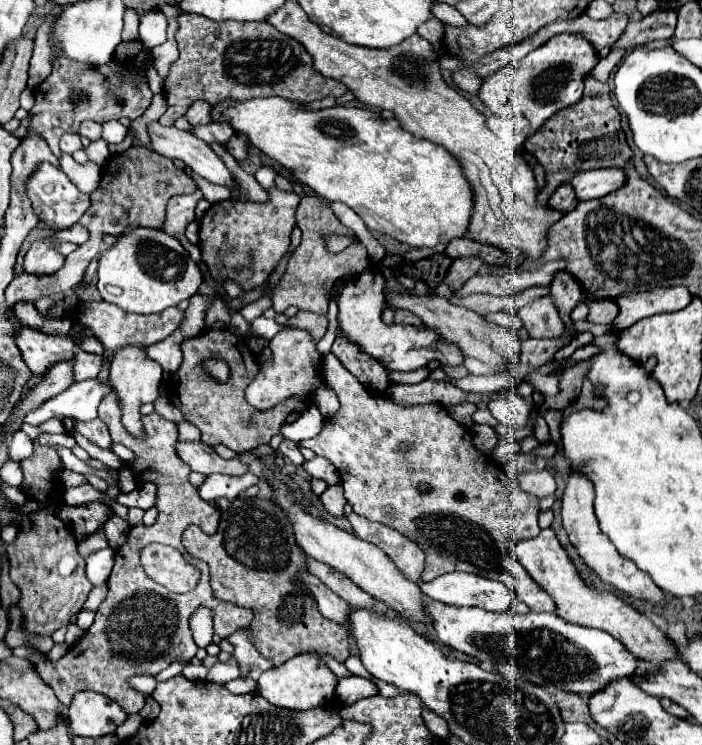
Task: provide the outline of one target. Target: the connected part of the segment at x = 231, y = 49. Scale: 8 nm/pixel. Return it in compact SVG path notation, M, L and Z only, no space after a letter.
M184 13L178 17L178 31L176 41L180 49L178 61L172 65L168 77L164 79L164 95L168 101L166 113L160 117L160 123L174 125L174 121L182 115L186 115L186 109L194 101L206 101L208 105L218 105L226 99L232 101L246 101L254 97L282 97L282 99L294 99L294 101L316 101L324 99L328 95L340 97L348 89L336 81L326 79L312 67L312 57L304 49L302 43L298 43L292 37L286 37L270 23L212 23L212 19L204 19L202 15Z

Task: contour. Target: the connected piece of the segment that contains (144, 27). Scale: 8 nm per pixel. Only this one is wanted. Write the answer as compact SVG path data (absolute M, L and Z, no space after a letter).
M146 13L140 17L140 41L144 49L152 49L166 41L166 19L158 19L158 13Z

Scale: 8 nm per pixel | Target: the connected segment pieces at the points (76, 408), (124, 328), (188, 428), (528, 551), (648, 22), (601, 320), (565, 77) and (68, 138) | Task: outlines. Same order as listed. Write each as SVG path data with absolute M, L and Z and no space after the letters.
M86 379L82 383L74 383L64 393L48 399L44 405L30 411L24 417L24 423L42 425L44 421L56 415L64 415L64 417L80 419L80 421L92 421L98 417L96 411L98 411L102 397L108 395L110 391L112 387L98 379Z
M106 301L82 303L78 309L78 323L88 325L96 333L104 349L112 349L112 351L118 351L120 347L126 347L126 345L152 345L168 337L180 325L182 317L184 317L184 311L178 311L176 307L170 307L154 315L136 315L136 313L126 313L120 307L110 305Z
M182 421L182 423L178 423L178 429L180 429L180 439L182 441L200 441L200 429L194 427L192 423Z
M552 529L540 531L540 535L534 539L520 541L514 547L514 557L528 571L528 575L540 585L540 589L544 589L552 597L552 601L556 605L556 615L562 617L564 621L602 629L602 631L610 633L614 639L622 641L628 647L628 651L632 651L638 659L650 661L656 667L662 665L664 661L680 659L674 643L668 641L668 637L646 615L632 609L622 597L618 597L614 593L600 593L582 583L576 567L572 565L570 557L558 543Z
M656 11L642 21L630 21L622 37L610 49L632 49L654 39L670 39L677 23L676 11Z
M598 299L598 301L590 301L588 303L590 311L586 321L588 323L596 323L596 325L610 325L616 315L618 315L618 305L614 301L606 301L606 299Z
M556 35L546 45L528 53L516 65L502 67L500 71L496 71L488 79L484 79L478 95L490 107L490 111L494 115L506 115L514 121L514 127L516 127L514 139L516 139L516 145L522 145L524 139L528 135L532 135L532 131L536 131L536 127L544 125L544 119L550 119L556 111L560 111L560 107L568 107L568 105L576 103L576 99L580 99L582 89L584 89L584 75L590 73L596 67L596 63L598 63L598 53L592 49L592 45L584 37L580 37L580 35Z
M68 133L68 135L64 135L64 137L60 139L60 149L62 149L62 153L68 153L68 155L72 155L72 153L78 151L78 149L82 149L80 135L78 135L78 133Z

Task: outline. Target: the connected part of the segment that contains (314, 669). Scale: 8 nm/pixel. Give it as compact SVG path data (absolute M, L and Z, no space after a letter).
M304 653L288 659L284 665L274 667L260 675L258 679L258 693L264 695L272 705L276 707L288 707L288 709L312 709L320 703L332 699L334 689L338 685L338 677L328 669L328 665L314 653Z

